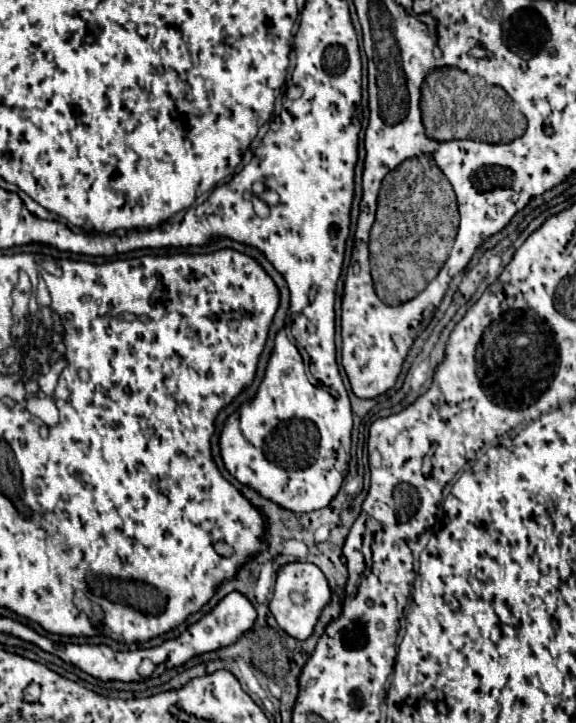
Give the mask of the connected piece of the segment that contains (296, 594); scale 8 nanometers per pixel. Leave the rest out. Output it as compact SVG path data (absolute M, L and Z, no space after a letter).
M293 561L293 563L283 565L277 571L277 581L275 581L273 597L269 601L269 609L271 609L277 625L285 633L303 641L313 633L313 627L319 619L319 613L329 603L329 599L331 599L331 589L327 585L327 579L325 579L323 571L313 563Z

